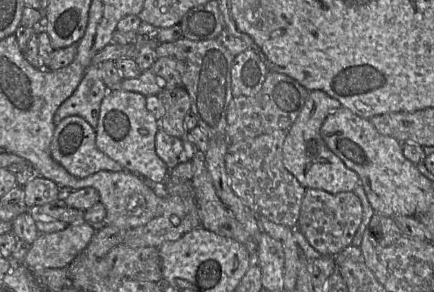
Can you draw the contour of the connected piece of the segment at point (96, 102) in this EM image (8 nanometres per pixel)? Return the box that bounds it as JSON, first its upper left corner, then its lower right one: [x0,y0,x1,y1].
[53,65,108,128]

